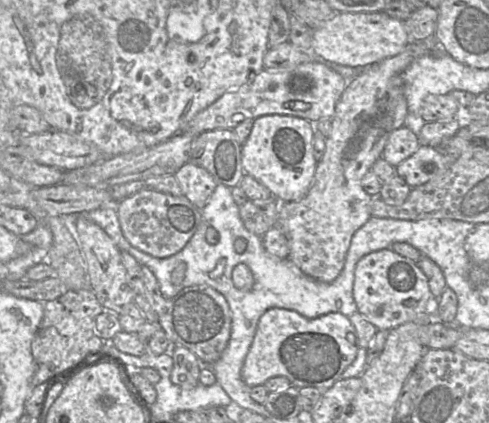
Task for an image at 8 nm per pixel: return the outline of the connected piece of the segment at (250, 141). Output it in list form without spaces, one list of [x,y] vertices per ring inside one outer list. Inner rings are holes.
[[[264,115],[253,120],[253,127],[241,148],[241,162],[248,174],[267,187],[281,203],[304,197],[313,184],[317,162],[313,155],[315,127],[307,119],[290,115]]]

